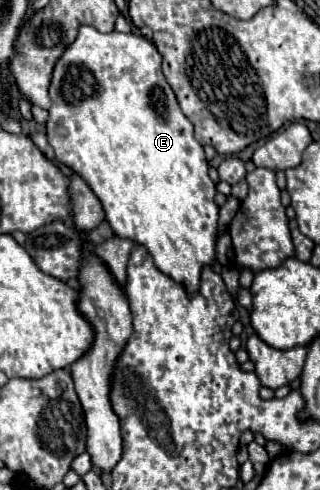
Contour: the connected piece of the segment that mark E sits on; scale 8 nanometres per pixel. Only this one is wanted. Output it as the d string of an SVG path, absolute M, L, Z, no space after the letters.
M81 26L77 40L65 50L65 54L59 58L59 62L55 64L55 70L53 70L53 80L51 80L51 88L49 88L49 96L51 96L53 104L49 108L49 118L47 118L47 138L55 150L57 162L75 170L91 186L95 196L101 200L105 218L111 224L113 232L119 238L129 238L135 244L145 246L151 252L155 266L163 274L171 276L175 282L183 284L187 294L195 294L199 290L203 268L211 266L217 260L215 246L217 246L217 232L219 232L219 206L215 204L215 182L207 174L207 160L203 154L203 146L193 138L193 124L181 112L177 96L171 90L171 86L161 70L161 62L163 62L163 56L155 48L155 44L151 40L147 40L145 36L121 34L121 32L103 34L93 26Z

